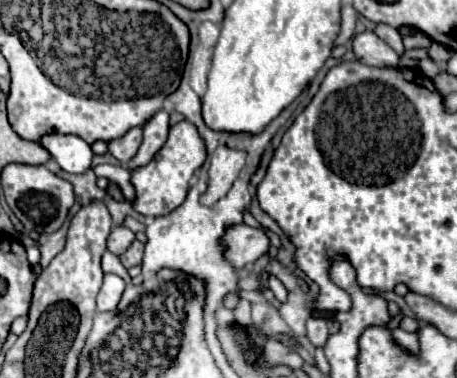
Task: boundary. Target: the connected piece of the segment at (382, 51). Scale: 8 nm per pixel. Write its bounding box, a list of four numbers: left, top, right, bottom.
[353,32,397,68]

